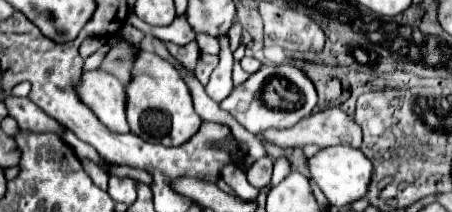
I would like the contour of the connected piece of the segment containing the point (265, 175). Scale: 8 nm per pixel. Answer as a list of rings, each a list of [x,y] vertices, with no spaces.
[[[260,158],[258,162],[254,162],[248,170],[248,182],[254,188],[264,188],[272,178],[272,164],[272,158]]]

